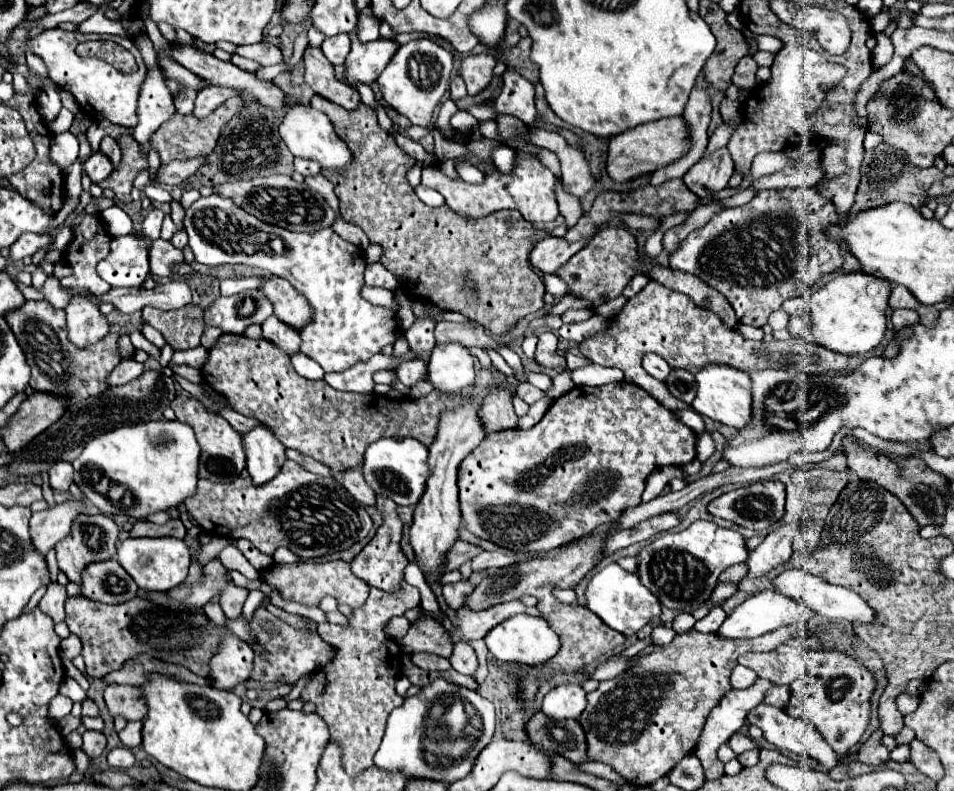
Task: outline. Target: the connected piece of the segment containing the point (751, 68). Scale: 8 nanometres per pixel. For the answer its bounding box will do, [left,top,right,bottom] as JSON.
[732,55,758,89]

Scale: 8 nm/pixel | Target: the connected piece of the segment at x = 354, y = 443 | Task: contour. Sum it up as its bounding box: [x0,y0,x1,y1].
[200,335,442,473]

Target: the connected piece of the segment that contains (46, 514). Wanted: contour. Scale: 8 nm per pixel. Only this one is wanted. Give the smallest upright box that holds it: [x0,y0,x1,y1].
[30,501,82,555]

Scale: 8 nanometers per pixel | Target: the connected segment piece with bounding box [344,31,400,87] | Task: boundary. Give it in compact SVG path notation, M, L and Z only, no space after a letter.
M352 31L350 37L352 37L352 51L344 63L348 83L352 87L358 81L370 85L384 71L384 67L394 57L400 45L394 39L376 39L370 43L360 43L356 39L356 31Z

